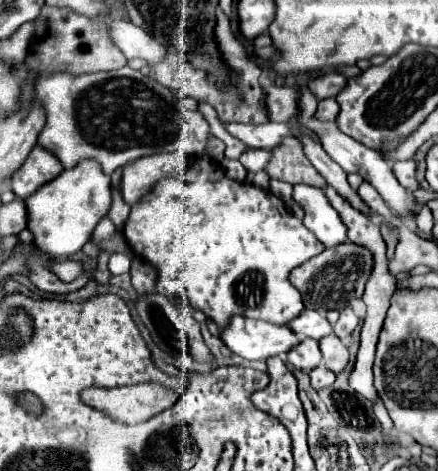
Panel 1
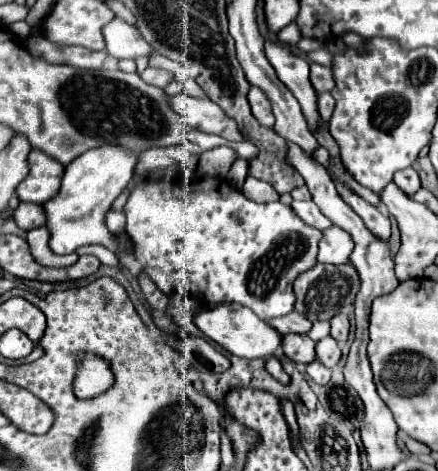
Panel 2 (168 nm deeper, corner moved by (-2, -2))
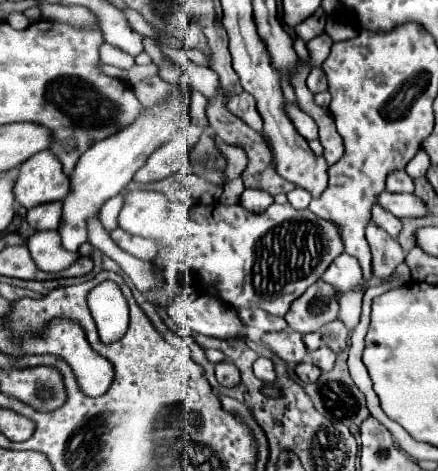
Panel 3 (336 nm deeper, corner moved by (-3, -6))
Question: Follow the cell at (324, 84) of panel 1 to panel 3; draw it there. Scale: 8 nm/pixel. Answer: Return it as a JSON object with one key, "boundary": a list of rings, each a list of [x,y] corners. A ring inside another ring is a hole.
{"boundary":[[[314,67],[314,69],[310,71],[310,75],[308,75],[308,89],[310,89],[312,93],[320,93],[320,91],[326,91],[326,89],[328,89],[328,85],[326,85],[326,75],[324,75],[324,71],[322,71],[320,67]]]}

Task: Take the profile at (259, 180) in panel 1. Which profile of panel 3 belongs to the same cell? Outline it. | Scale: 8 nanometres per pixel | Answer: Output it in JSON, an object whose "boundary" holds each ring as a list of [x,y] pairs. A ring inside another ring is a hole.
{"boundary":[[[244,189],[242,197],[240,197],[240,205],[252,213],[262,213],[266,211],[270,205],[274,203],[274,199],[266,193],[266,191],[258,191],[258,189]]]}

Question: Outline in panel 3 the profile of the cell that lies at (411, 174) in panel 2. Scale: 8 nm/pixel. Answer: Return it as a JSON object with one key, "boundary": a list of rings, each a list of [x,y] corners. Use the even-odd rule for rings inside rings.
{"boundary":[[[400,169],[400,171],[392,171],[386,179],[386,189],[390,193],[414,193],[414,183],[410,179],[410,175]]]}

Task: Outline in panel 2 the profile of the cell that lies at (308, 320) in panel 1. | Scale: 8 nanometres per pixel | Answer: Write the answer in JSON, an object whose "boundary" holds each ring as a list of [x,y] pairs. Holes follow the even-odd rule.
{"boundary":[[[297,311],[289,313],[289,315],[283,315],[283,317],[277,317],[277,319],[271,319],[269,321],[279,333],[283,335],[289,335],[289,333],[309,333],[313,323],[305,317],[305,315],[299,315]]]}

